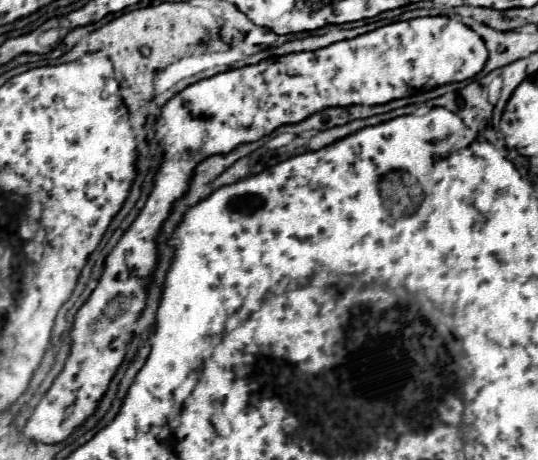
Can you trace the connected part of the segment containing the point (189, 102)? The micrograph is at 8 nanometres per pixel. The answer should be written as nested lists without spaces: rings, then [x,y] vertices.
[[[435,16],[435,18],[413,18],[407,22],[395,22],[387,24],[383,28],[377,28],[373,32],[361,34],[351,40],[335,42],[327,48],[315,50],[315,52],[299,52],[299,54],[287,54],[281,58],[263,60],[253,66],[243,66],[235,70],[227,70],[221,74],[215,74],[211,78],[205,78],[197,84],[187,86],[183,92],[173,96],[161,110],[161,124],[155,132],[155,140],[163,144],[165,156],[163,164],[155,176],[153,192],[137,216],[137,220],[131,224],[131,228],[123,234],[123,238],[117,242],[113,252],[105,260],[105,270],[99,280],[99,286],[93,290],[89,300],[81,306],[81,310],[75,316],[75,326],[71,332],[71,356],[67,358],[67,364],[63,372],[55,378],[49,392],[43,396],[31,418],[27,420],[23,434],[35,442],[41,444],[59,444],[71,436],[73,430],[77,430],[99,406],[103,394],[107,392],[109,382],[113,380],[117,368],[125,360],[127,346],[133,338],[135,322],[139,320],[141,312],[145,310],[147,300],[147,286],[151,282],[151,276],[157,268],[159,250],[157,250],[157,234],[163,222],[169,218],[173,204],[187,194],[195,168],[215,156],[215,154],[227,154],[235,150],[241,144],[255,142],[263,136],[269,136],[275,128],[285,124],[297,124],[309,118],[315,112],[321,112],[325,108],[337,108],[337,106],[375,106],[375,104],[387,104],[397,98],[405,98],[415,94],[417,90],[425,88],[429,82],[429,88],[451,84],[451,82],[463,82],[467,78],[473,78],[481,72],[481,68],[487,62],[487,48],[479,34],[475,34],[471,28],[467,28],[461,22],[455,22],[447,16]]]

